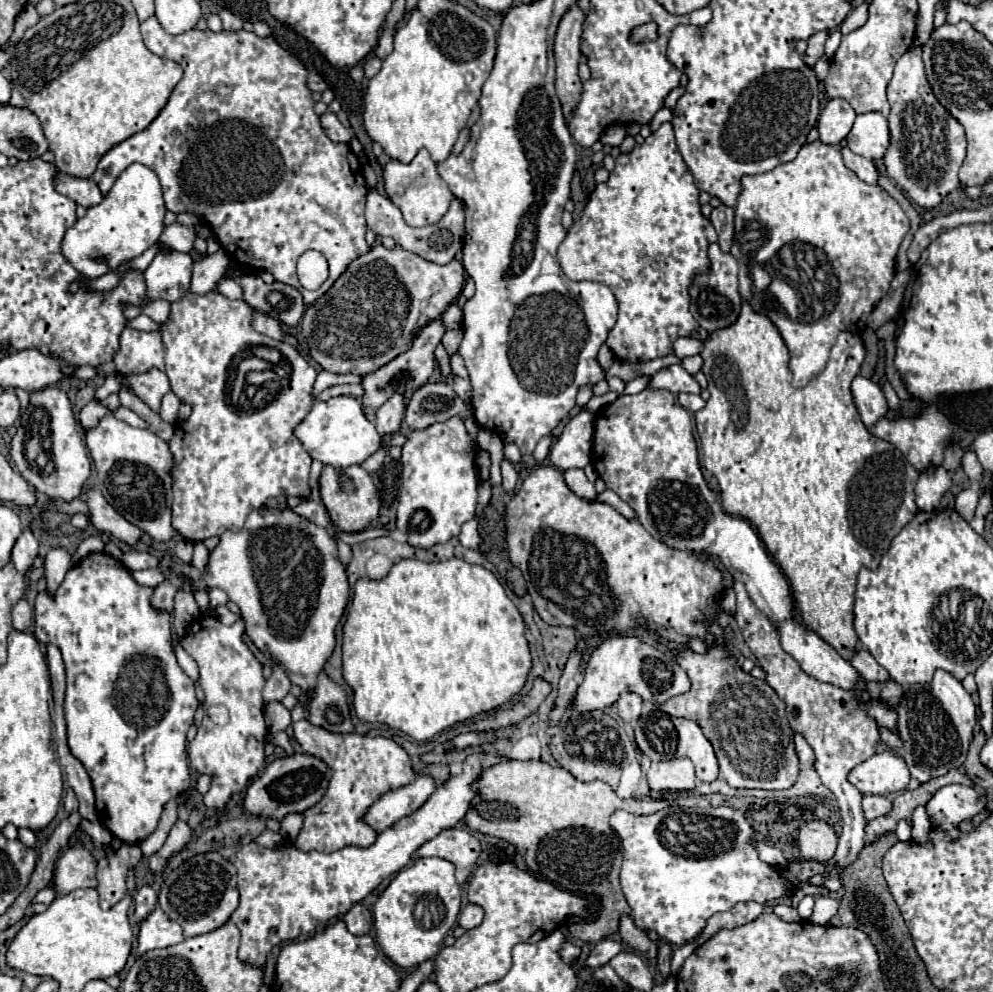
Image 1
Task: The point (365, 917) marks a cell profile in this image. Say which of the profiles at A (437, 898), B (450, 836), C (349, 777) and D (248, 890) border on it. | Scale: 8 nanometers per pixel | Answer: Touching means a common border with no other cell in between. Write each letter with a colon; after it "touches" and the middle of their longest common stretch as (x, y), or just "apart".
A: touches (372, 921)
B: apart
C: apart
D: touches (349, 909)

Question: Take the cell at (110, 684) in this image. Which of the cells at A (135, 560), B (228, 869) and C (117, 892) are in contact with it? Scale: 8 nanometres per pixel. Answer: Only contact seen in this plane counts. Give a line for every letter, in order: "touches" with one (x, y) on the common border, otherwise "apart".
A: touches (125, 566)
B: apart
C: touches (130, 843)

